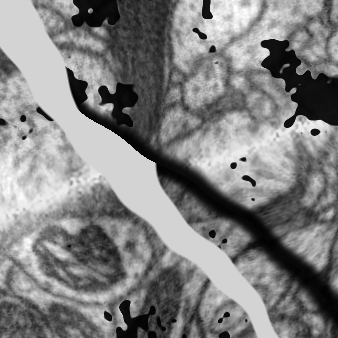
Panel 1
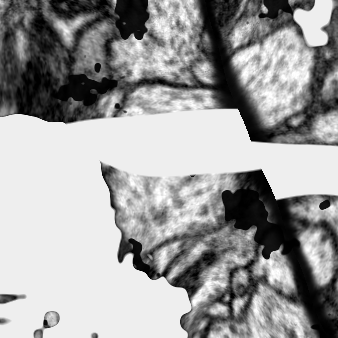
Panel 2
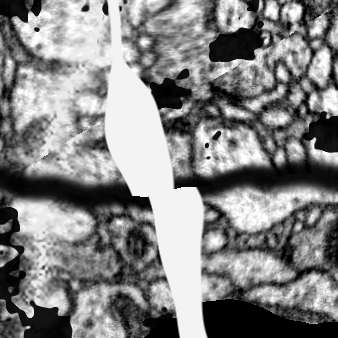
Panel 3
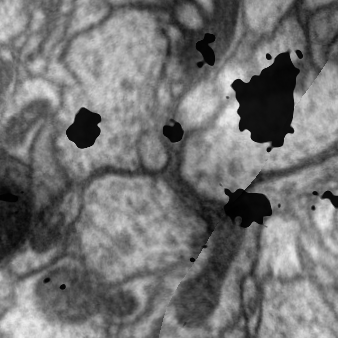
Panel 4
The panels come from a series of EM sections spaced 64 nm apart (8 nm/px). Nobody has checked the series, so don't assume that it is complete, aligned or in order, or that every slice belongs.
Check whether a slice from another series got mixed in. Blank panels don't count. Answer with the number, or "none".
3

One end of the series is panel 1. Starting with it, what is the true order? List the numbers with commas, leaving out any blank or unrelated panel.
1, 4, 2

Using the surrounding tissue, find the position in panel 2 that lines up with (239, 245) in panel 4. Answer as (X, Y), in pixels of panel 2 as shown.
(236, 245)

